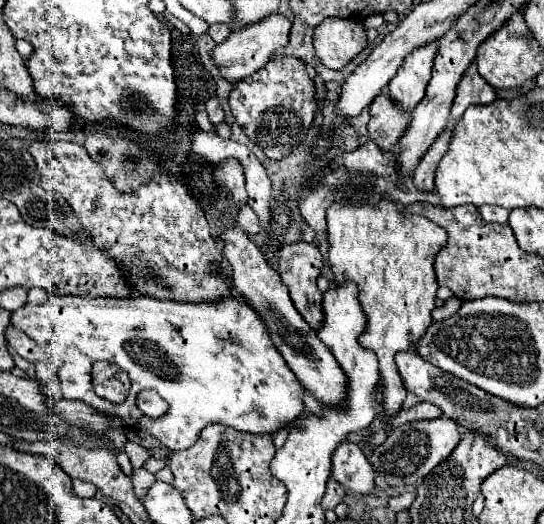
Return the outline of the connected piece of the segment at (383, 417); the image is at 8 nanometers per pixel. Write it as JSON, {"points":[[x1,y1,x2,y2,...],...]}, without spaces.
{"points":[[381,201,377,207,355,207,355,205,343,205,335,203,327,211,327,233,329,233,329,267,333,273,333,283,343,285,347,281,353,281,359,289,359,303,367,317,365,331,359,337,359,343,373,351,379,359,379,387,381,389,381,405,383,411,375,417,375,421,369,425,371,435,365,439,365,453,371,455,375,447,379,447,387,437,387,427,391,419,401,411,403,401,407,397,407,389,403,385,403,379,399,375,399,369,395,365,395,355,405,353,413,349,419,339,425,335,425,329,433,323,431,311,435,309,435,293,437,293,437,279,433,273,433,261,435,255,445,247,447,233,433,221,421,217,421,215,409,215,405,217,395,201]]}

